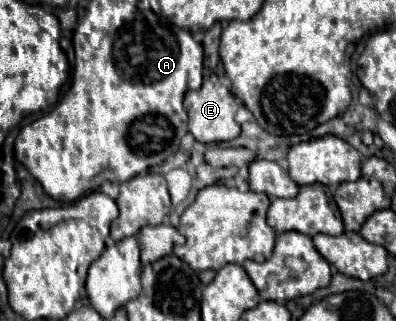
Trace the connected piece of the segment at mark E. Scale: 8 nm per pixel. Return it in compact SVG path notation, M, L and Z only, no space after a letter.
M210 75L198 91L188 91L184 97L184 107L188 113L188 129L200 143L218 143L218 141L232 141L240 135L240 125L234 121L238 111L238 101L226 89L216 75Z

